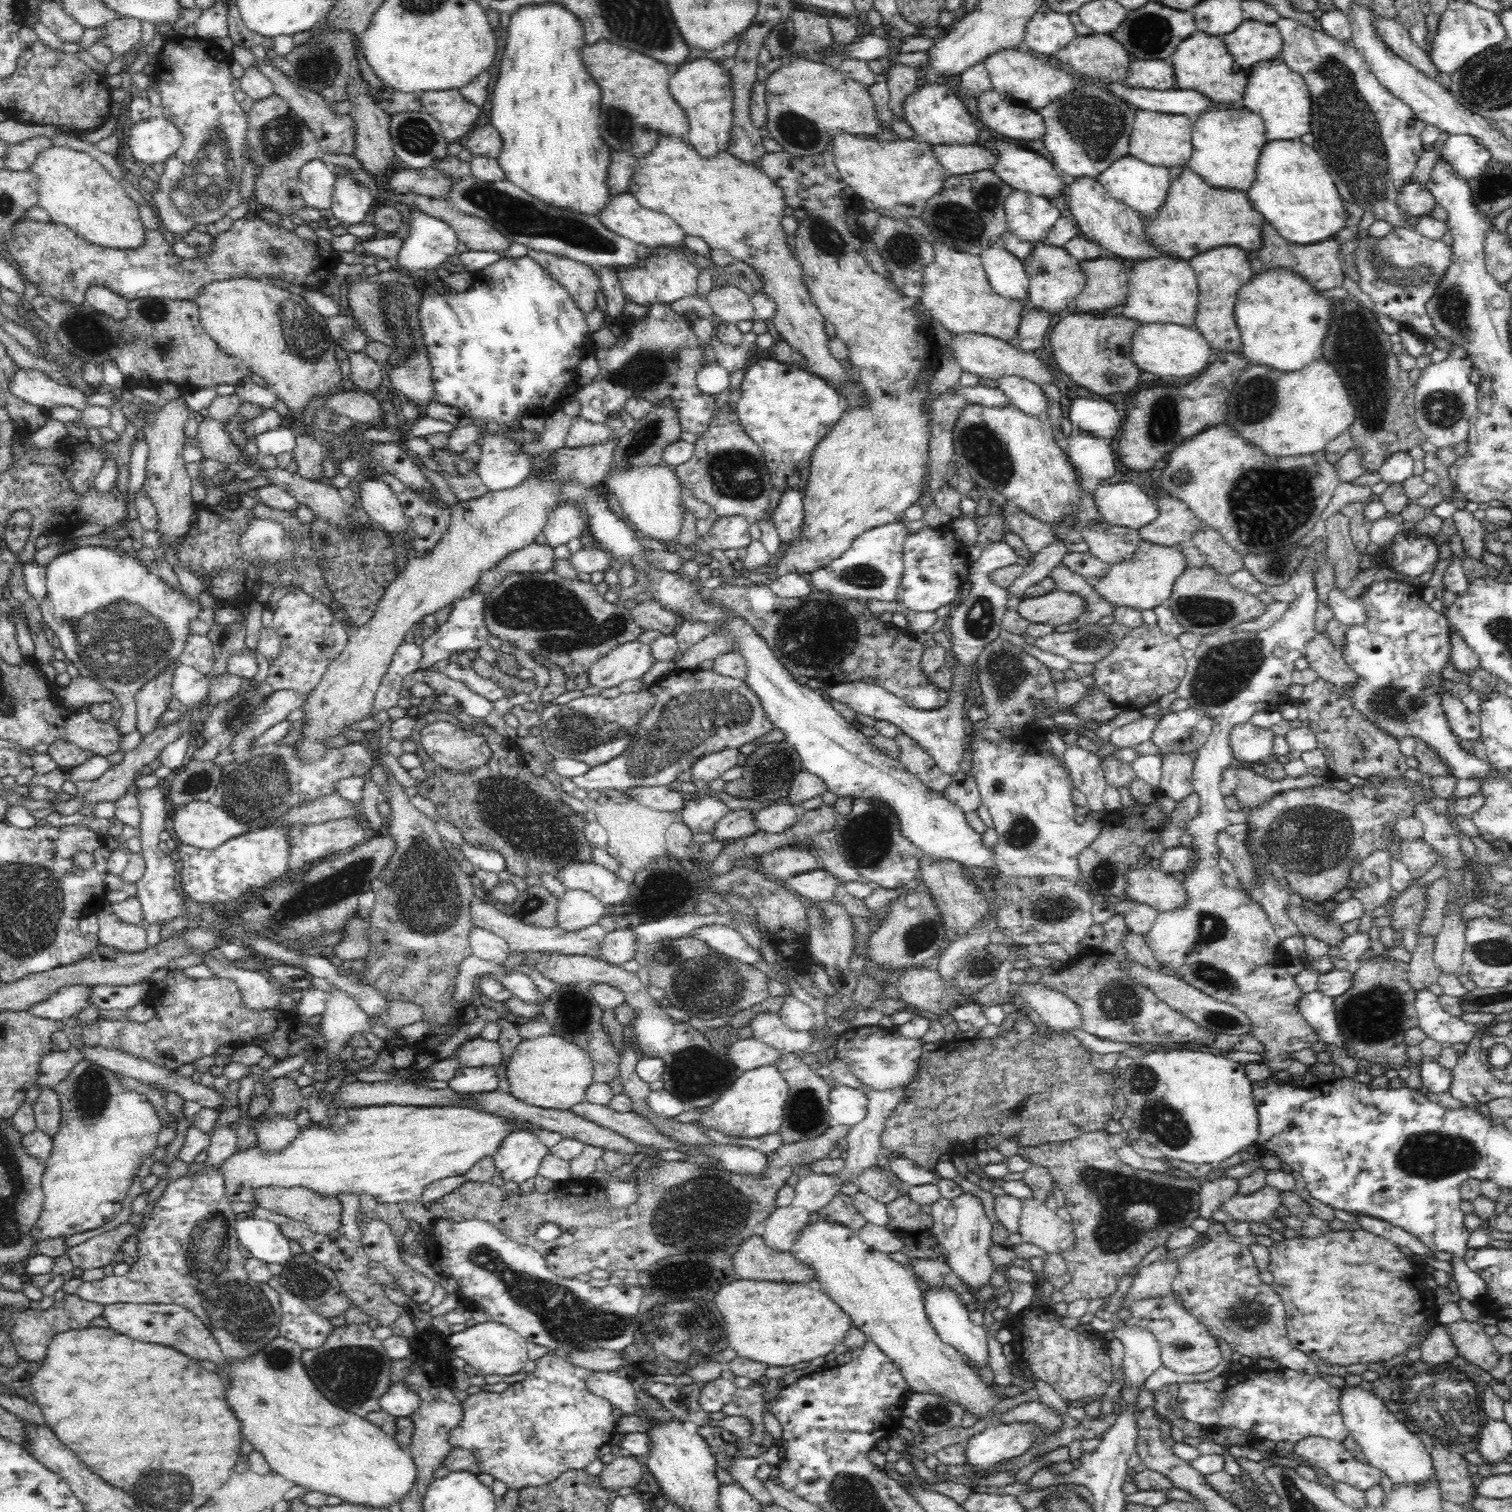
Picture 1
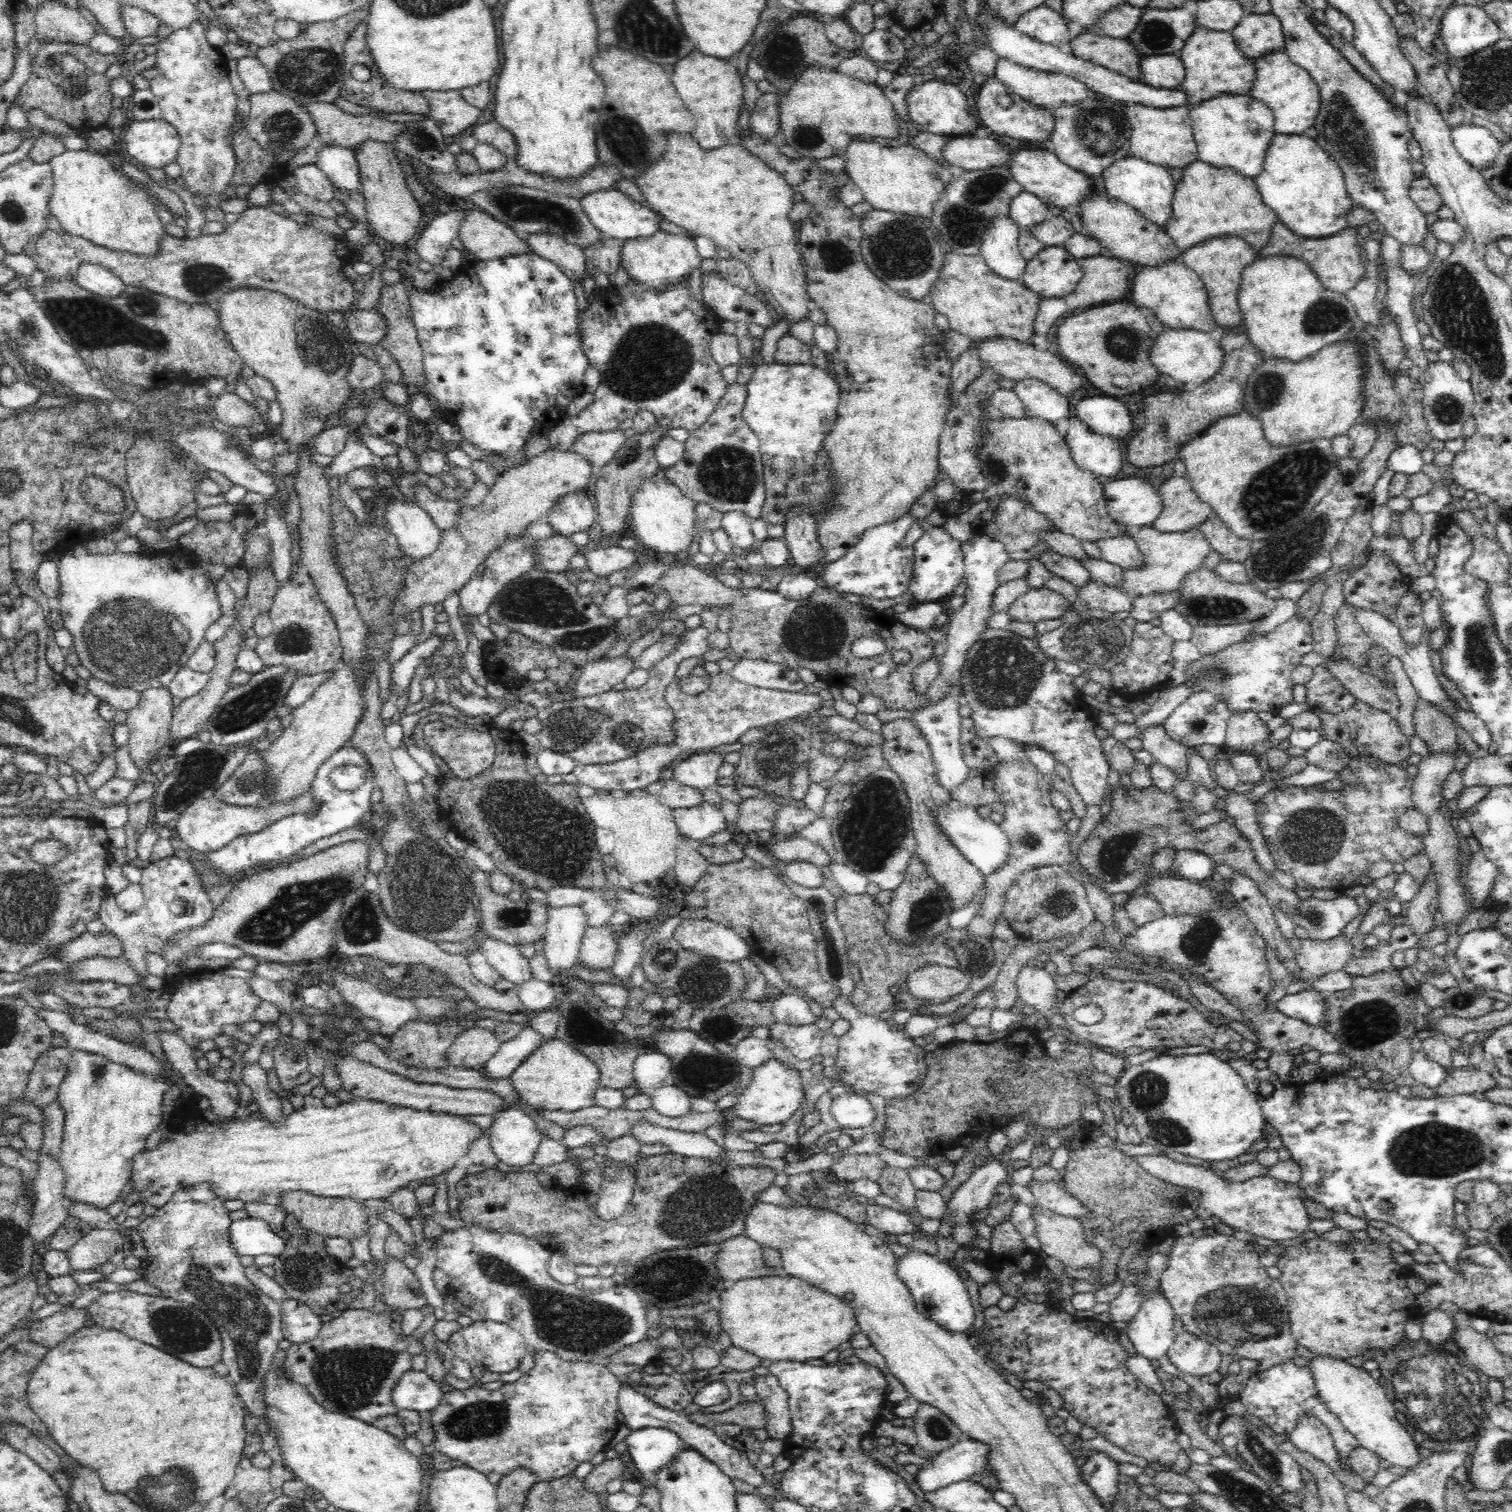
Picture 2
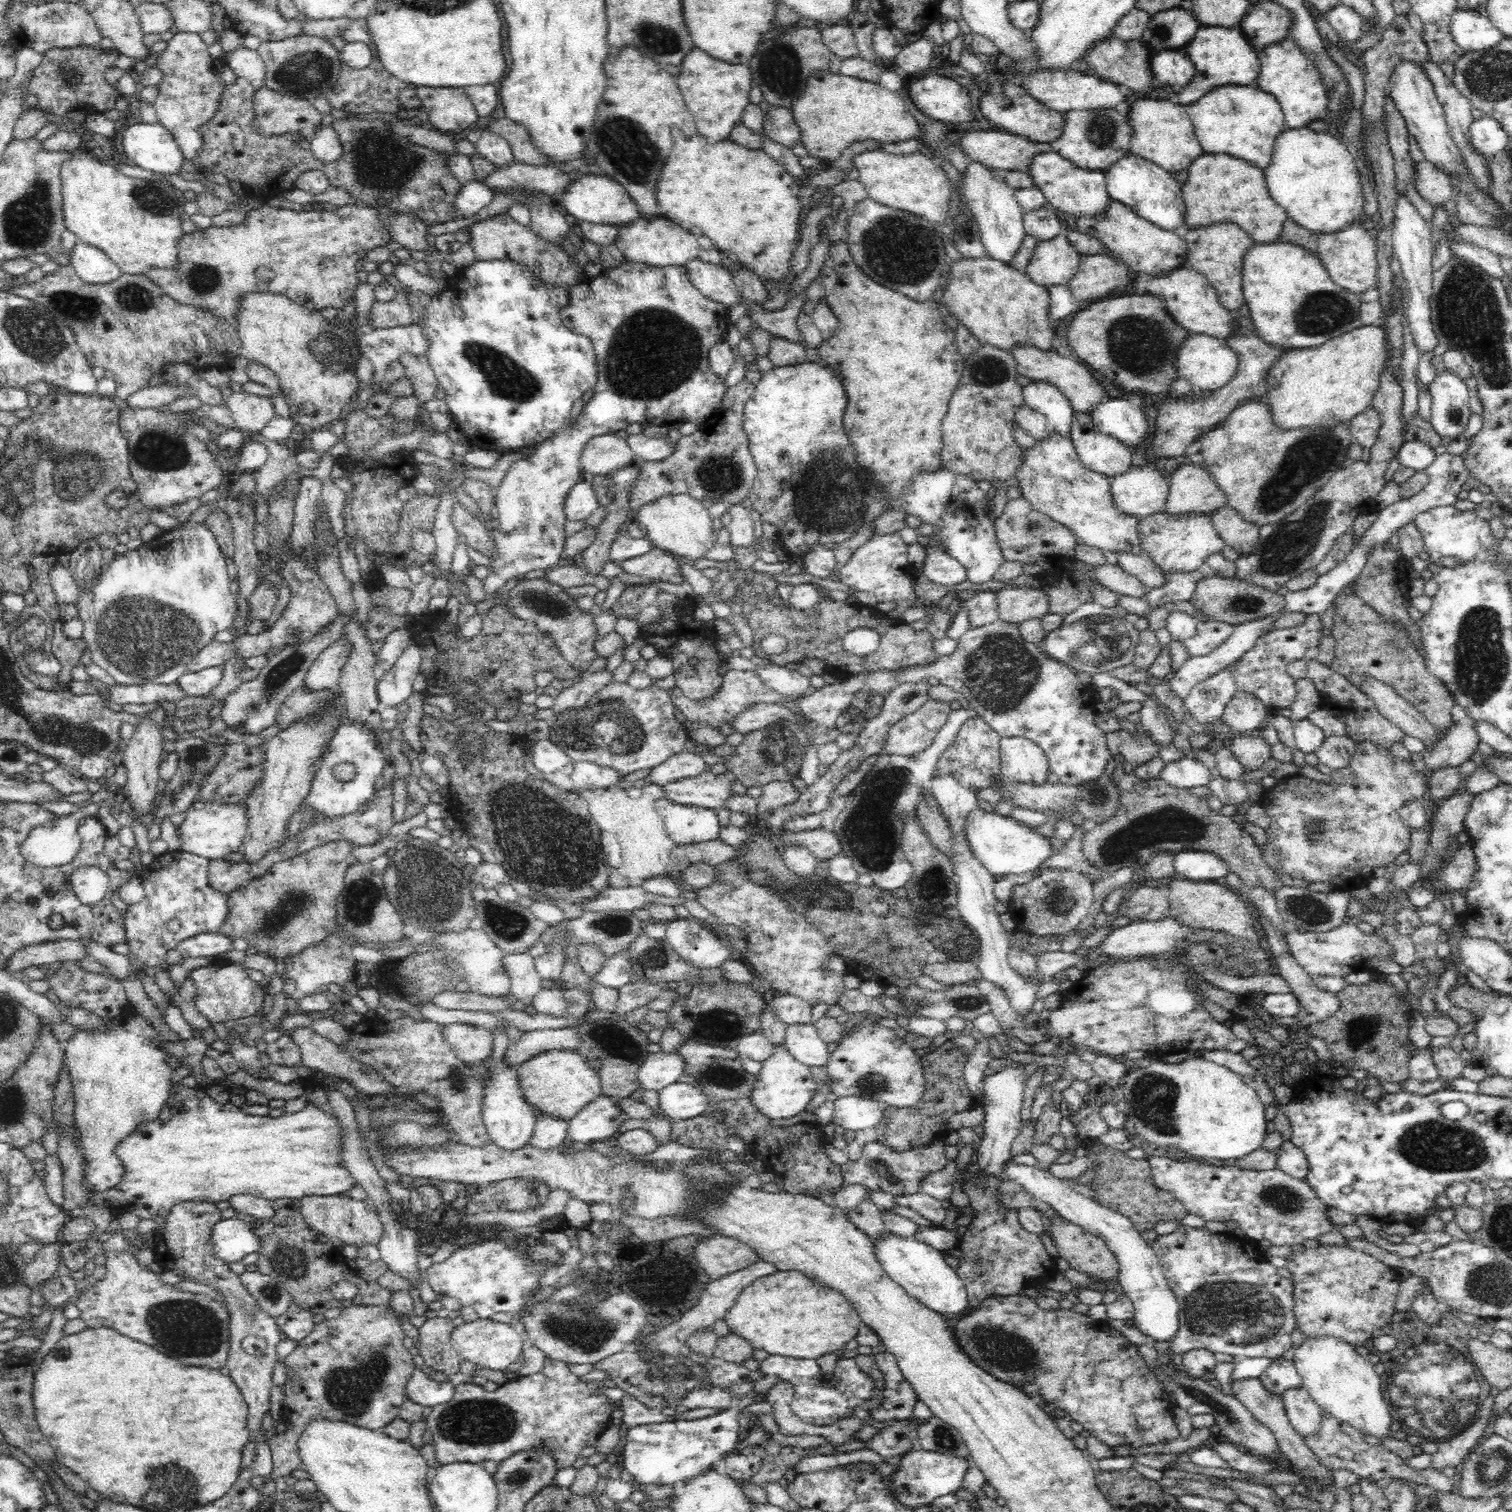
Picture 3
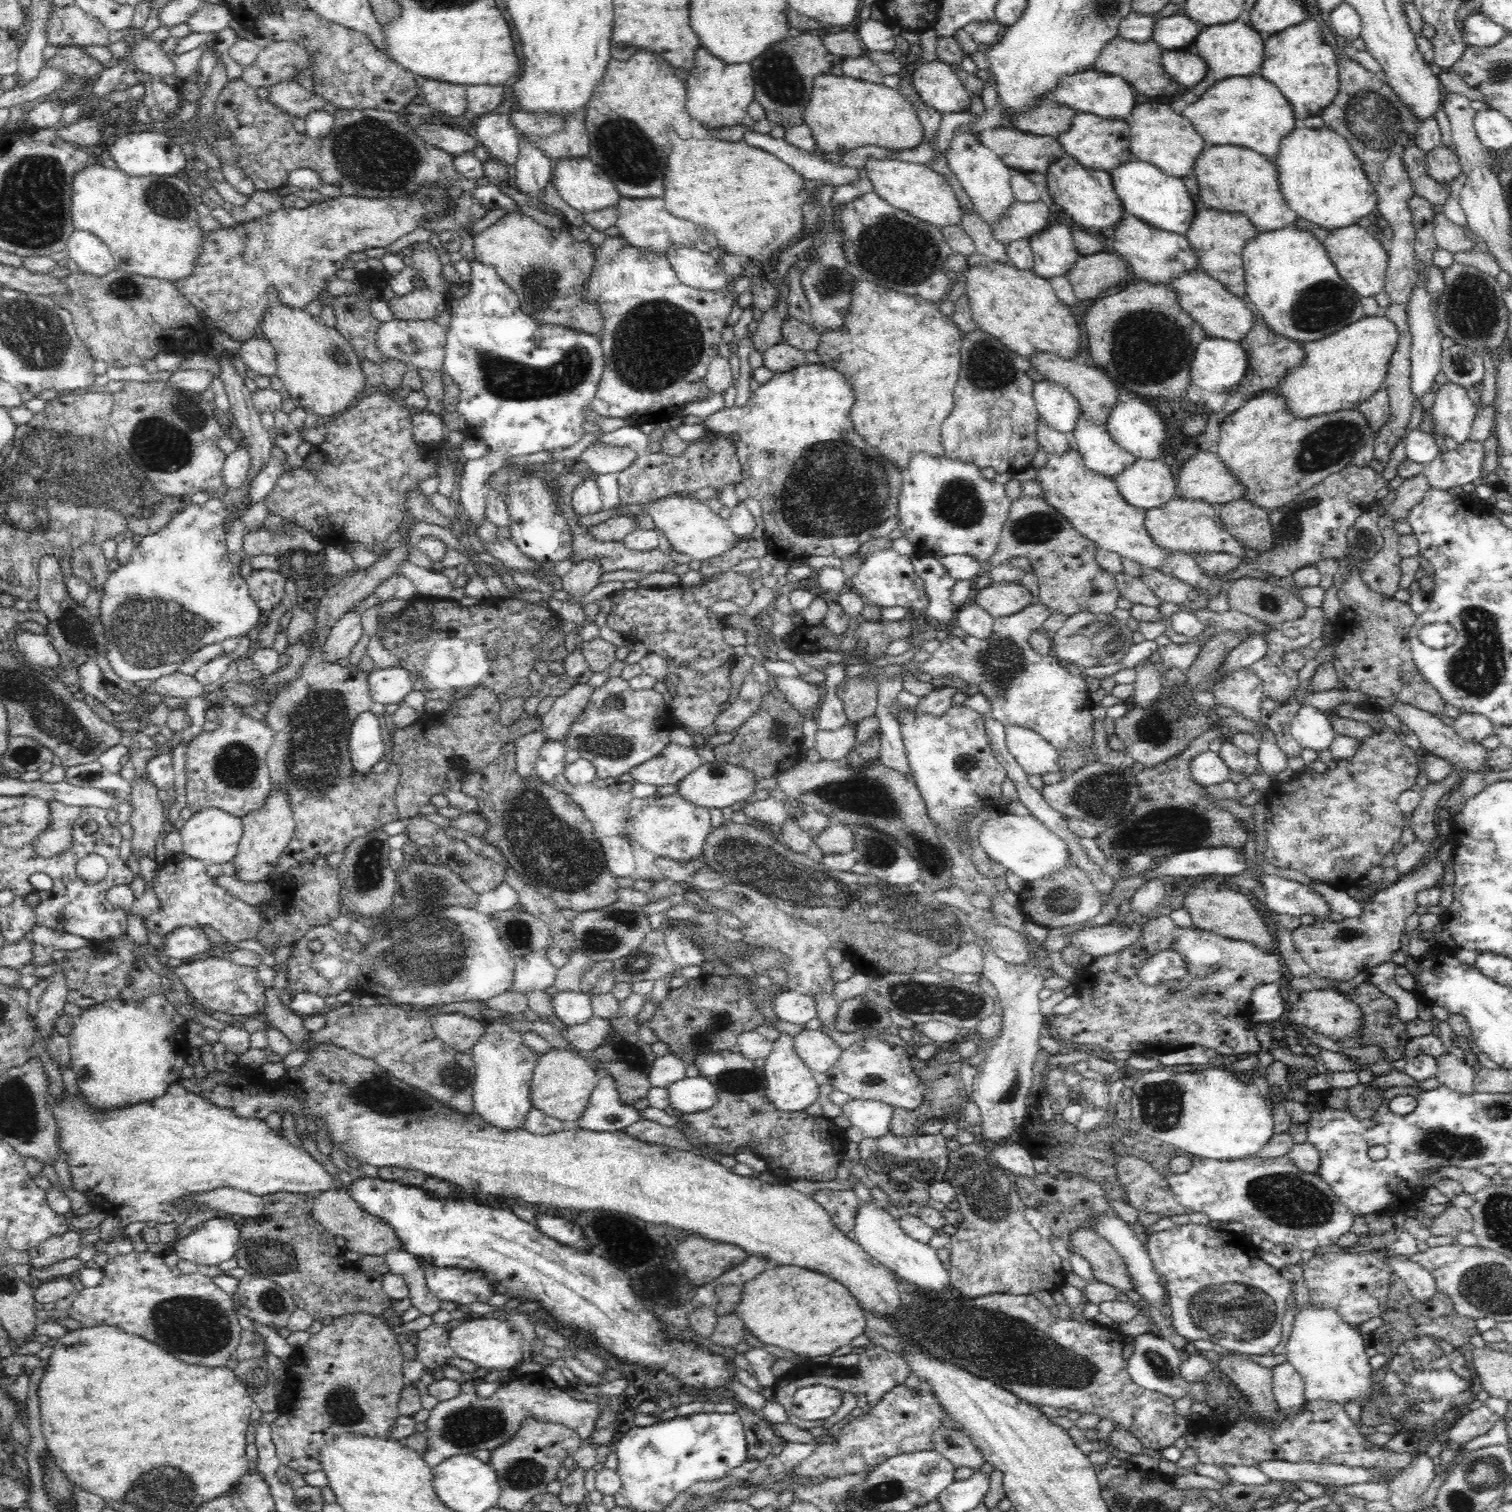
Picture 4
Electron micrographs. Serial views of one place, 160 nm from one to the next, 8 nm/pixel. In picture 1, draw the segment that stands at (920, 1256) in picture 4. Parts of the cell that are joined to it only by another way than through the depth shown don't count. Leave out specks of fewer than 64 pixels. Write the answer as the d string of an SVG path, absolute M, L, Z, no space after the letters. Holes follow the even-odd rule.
M928 1286L923 1295L924 1309L929 1321L940 1335L944 1343L962 1353L974 1368L979 1369L988 1364L988 1341L986 1341L986 1330L982 1325L976 1325L970 1320L970 1309L961 1300L959 1293L947 1286Z

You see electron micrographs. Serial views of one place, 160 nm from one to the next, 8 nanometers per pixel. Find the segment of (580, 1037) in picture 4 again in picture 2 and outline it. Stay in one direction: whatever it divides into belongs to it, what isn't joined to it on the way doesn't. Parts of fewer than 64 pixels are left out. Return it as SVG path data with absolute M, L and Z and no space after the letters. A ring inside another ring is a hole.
M521 1025L516 1036L501 1043L498 1052L483 1064L482 1069L490 1079L508 1078L532 1050L549 1039Z

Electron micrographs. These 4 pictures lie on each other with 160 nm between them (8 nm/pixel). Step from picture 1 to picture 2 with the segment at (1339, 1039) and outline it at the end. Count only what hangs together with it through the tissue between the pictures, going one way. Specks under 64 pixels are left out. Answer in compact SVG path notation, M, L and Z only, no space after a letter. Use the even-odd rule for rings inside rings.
M1304 990L1298 994L1288 994L1276 1002L1276 1008L1290 1018L1297 1018L1322 1027L1327 1017L1325 994L1316 990Z

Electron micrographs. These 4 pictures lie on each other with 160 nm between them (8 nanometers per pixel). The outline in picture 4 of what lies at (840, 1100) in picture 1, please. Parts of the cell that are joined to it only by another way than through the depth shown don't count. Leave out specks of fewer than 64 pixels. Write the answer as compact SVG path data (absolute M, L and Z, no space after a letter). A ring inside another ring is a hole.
M850 1099L842 1107L842 1114L859 1128L863 1136L878 1138L890 1133L893 1106L880 1101Z

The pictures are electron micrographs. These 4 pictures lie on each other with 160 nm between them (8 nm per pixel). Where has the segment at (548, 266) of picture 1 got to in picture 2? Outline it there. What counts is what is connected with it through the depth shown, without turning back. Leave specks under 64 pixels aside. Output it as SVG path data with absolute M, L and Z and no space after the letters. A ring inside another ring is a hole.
M534 234L530 236L532 254L556 264L571 280L583 283L588 266L583 250L558 234Z

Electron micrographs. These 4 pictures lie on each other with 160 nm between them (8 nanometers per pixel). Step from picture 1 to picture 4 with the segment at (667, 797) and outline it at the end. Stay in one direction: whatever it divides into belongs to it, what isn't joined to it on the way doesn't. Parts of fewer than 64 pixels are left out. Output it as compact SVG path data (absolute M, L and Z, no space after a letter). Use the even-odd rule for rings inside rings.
M715 759L684 777L677 784L679 786L677 793L697 806L721 810L725 807L732 807L736 802L744 801L748 796L752 796L757 782L752 770L733 766L728 762L718 762Z

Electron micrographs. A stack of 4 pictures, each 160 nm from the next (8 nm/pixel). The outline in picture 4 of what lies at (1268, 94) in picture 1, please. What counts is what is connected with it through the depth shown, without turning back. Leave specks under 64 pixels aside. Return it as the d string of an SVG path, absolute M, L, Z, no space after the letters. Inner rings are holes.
M1309 18L1265 40L1264 62L1259 73L1280 89L1288 104L1292 105L1293 116L1297 121L1303 121L1312 115L1319 115L1336 96L1340 86L1336 52L1324 39L1320 22Z

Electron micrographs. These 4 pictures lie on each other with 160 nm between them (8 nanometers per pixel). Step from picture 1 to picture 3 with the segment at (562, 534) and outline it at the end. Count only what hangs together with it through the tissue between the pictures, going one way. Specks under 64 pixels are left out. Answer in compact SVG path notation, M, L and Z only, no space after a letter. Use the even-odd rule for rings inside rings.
M580 482L570 488L566 502L564 502L564 514L568 521L583 521L597 509L599 502L590 482Z

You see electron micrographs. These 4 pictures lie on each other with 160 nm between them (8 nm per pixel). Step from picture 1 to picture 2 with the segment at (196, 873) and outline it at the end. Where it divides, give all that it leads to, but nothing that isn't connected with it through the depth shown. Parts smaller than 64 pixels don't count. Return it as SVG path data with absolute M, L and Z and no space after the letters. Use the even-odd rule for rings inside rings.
M347 743L336 754L332 754L332 757L328 758L328 761L322 764L317 770L315 779L311 782L310 791L313 800L316 803L320 803L320 807L322 807L316 814L292 814L292 816L286 816L280 822L276 822L276 824L272 824L272 826L260 832L235 838L220 850L200 852L204 856L202 860L210 866L212 874L222 874L224 872L226 876L236 877L236 874L240 874L242 870L256 868L256 866L266 864L270 860L274 862L274 860L280 860L280 858L288 858L288 856L300 852L302 848L306 848L306 846L312 844L312 842L316 842L316 840L320 840L320 838L332 836L332 834L336 834L346 828L356 827L363 816L371 810L373 804L370 794L374 790L374 787L372 765L363 757L360 750L357 750L351 743ZM345 764L358 765L366 772L366 778L358 787L358 790L344 792L338 790L330 782L330 773L334 768L344 766Z

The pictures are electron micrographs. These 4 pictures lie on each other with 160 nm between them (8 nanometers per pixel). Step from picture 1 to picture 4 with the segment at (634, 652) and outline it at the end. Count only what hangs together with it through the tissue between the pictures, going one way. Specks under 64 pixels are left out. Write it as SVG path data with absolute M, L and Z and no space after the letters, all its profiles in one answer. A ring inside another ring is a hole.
M576 683L566 694L556 697L552 708L541 718L545 741L556 741L566 746L569 731L585 710L594 690L587 683Z

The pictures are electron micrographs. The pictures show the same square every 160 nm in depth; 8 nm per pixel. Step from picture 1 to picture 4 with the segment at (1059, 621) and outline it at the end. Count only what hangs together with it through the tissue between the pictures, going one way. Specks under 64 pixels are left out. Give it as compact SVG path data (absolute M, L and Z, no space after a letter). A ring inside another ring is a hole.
M991 582L985 588L974 592L971 599L994 619L1019 613L1031 605L1032 601L1036 601L1021 582Z

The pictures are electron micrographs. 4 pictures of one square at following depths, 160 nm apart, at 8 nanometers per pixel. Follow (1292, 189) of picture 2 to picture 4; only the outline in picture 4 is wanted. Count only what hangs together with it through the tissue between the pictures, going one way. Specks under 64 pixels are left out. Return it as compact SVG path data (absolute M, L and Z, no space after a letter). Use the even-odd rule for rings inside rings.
M1297 126L1280 140L1274 163L1281 194L1297 219L1312 222L1325 230L1335 230L1358 225L1360 218L1371 216L1377 208L1377 194L1360 160L1349 142L1331 128Z

